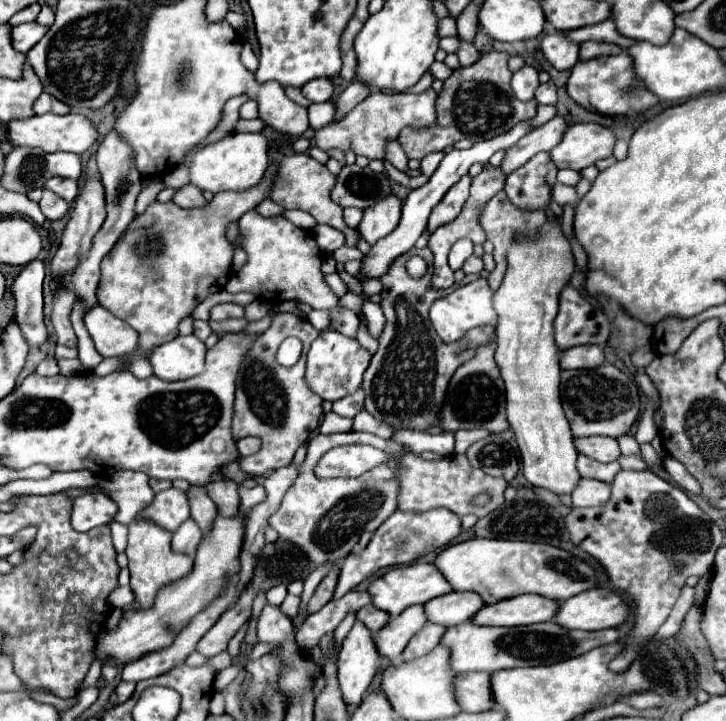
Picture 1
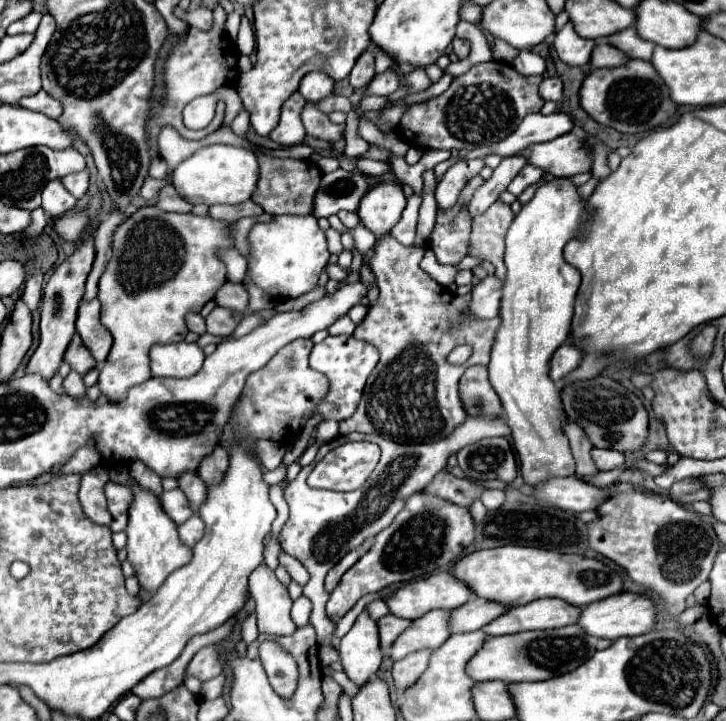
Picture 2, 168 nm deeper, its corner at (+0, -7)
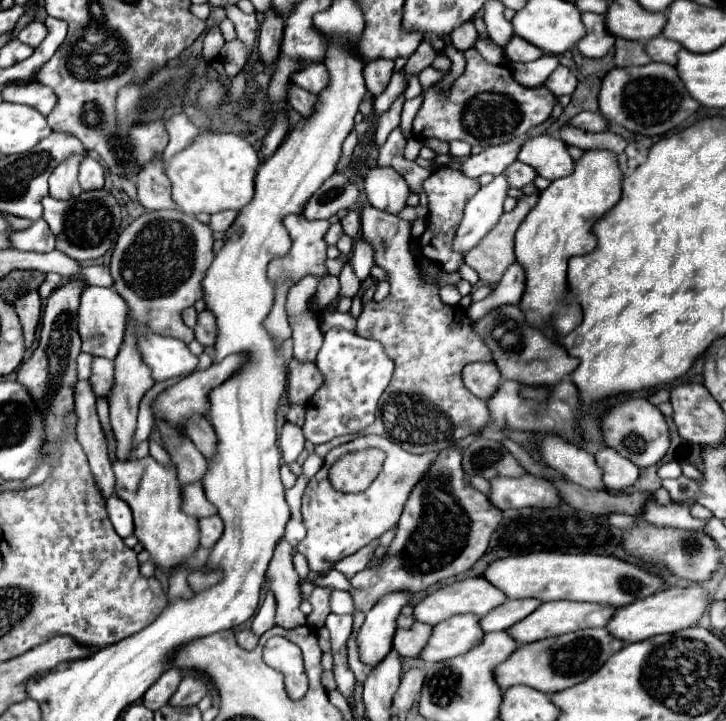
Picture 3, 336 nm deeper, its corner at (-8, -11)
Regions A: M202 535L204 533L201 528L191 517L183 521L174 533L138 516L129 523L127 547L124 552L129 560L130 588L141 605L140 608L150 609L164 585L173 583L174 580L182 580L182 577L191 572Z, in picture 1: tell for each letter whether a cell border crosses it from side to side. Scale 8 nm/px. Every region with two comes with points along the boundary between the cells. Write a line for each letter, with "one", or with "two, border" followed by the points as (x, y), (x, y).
A: two, border (172, 533), (171, 547), (176, 552), (182, 552), (193, 558)

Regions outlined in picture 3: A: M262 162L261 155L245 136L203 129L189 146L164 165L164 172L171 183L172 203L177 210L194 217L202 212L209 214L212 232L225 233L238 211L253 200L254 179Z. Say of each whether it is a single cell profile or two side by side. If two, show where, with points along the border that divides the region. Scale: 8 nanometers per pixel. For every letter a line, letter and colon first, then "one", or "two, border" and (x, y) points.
A: two, border (237, 212), (234, 209), (225, 209), (210, 215)

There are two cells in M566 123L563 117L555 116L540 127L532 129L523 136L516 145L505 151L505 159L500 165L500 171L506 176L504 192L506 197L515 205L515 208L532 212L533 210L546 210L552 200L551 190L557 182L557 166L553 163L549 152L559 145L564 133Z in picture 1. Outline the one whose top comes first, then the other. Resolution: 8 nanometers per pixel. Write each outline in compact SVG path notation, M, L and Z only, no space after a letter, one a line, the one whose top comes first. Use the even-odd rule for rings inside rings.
M555 116L540 127L532 129L531 132L523 136L516 145L505 151L505 159L500 165L503 176L508 176L515 169L527 164L531 157L541 152L550 152L559 145L564 133L566 133L566 123L563 117Z
M549 152L537 153L527 164L506 176L506 197L521 210L546 210L552 200L553 185L558 183L557 171Z

